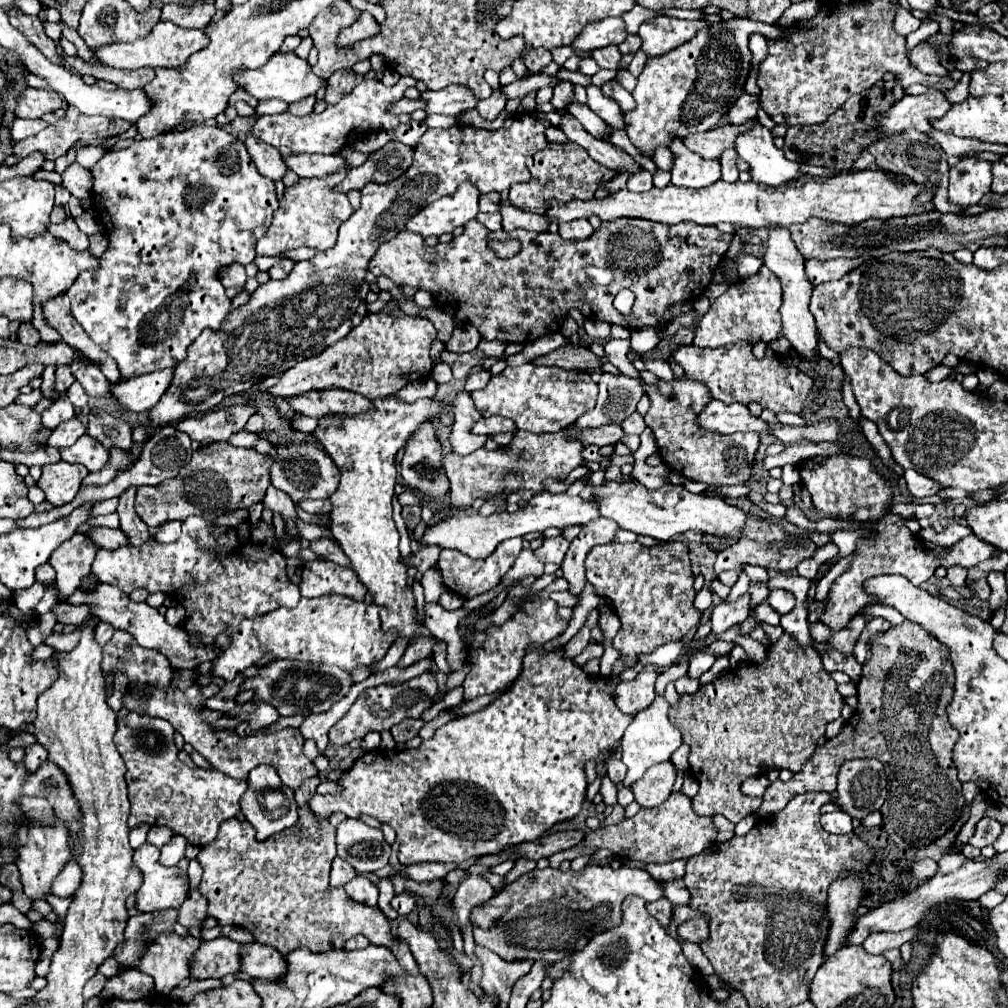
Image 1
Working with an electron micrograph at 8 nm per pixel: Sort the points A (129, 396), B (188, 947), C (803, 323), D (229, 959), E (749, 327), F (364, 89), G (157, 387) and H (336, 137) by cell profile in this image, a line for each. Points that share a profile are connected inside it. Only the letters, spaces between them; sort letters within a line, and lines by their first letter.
A G
B
C
D
E
F H

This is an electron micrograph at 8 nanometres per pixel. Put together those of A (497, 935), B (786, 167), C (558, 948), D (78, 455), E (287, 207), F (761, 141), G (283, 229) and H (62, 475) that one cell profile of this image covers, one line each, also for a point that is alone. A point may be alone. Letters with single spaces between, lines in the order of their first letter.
A C
B F
D
E G
H

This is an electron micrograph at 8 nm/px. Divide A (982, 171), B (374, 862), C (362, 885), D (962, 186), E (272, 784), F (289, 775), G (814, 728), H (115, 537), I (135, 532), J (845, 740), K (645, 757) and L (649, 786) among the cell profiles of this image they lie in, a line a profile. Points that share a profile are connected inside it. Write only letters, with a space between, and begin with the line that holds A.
A D
B
C
E
F
G
H
I
J
K
L

